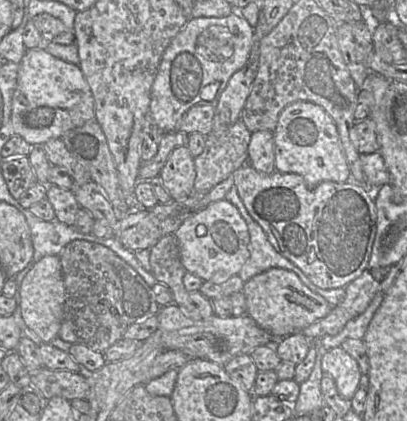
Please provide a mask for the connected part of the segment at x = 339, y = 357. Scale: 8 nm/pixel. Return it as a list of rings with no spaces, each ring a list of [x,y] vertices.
[[[340,346],[323,354],[321,366],[324,375],[332,377],[335,381],[338,393],[350,401],[367,377],[360,372],[357,361]]]

